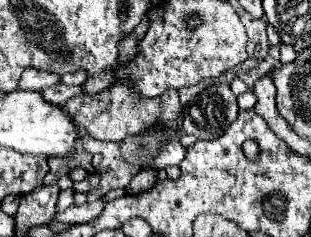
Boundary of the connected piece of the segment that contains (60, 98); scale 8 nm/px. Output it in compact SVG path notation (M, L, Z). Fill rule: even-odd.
M59 82L53 88L45 88L43 98L49 100L51 104L65 104L69 98L75 98L75 96L81 96L81 94L83 94L81 86L65 86L65 84Z

